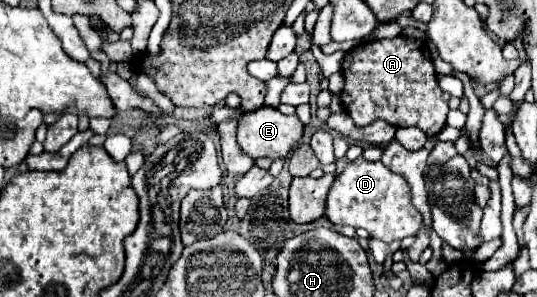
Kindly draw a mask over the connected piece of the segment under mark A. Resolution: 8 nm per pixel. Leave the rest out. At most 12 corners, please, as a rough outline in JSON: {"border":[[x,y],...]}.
{"border":[[401,34],[345,52],[341,104],[429,138],[451,96],[425,40]]}

